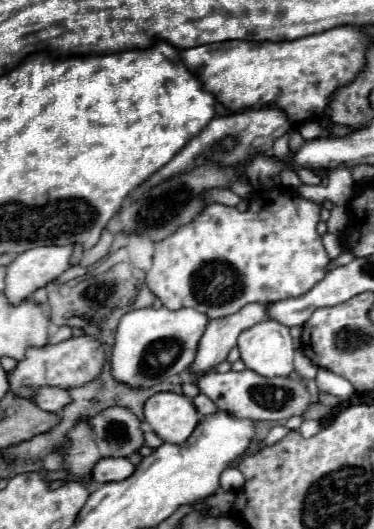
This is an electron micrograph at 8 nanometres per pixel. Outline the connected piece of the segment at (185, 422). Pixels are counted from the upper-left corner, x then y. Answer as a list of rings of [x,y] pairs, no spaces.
[[[158,392],[146,400],[144,420],[164,442],[182,444],[196,428],[200,414],[184,394]]]

